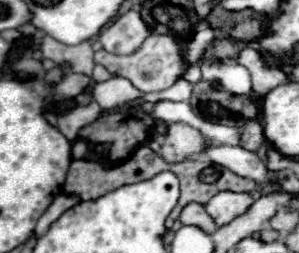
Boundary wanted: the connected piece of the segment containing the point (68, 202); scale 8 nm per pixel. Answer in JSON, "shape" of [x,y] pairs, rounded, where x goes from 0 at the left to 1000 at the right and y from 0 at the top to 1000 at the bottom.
{"shape":[[[194,767],[194,775],[174,791],[167,822],[134,854],[114,925],[120,925],[120,933],[147,925],[147,909],[161,909],[161,893],[167,893],[167,885],[174,885],[214,830],[241,822],[254,798],[268,798],[268,783],[254,783],[254,775],[221,775],[221,767]]]}

